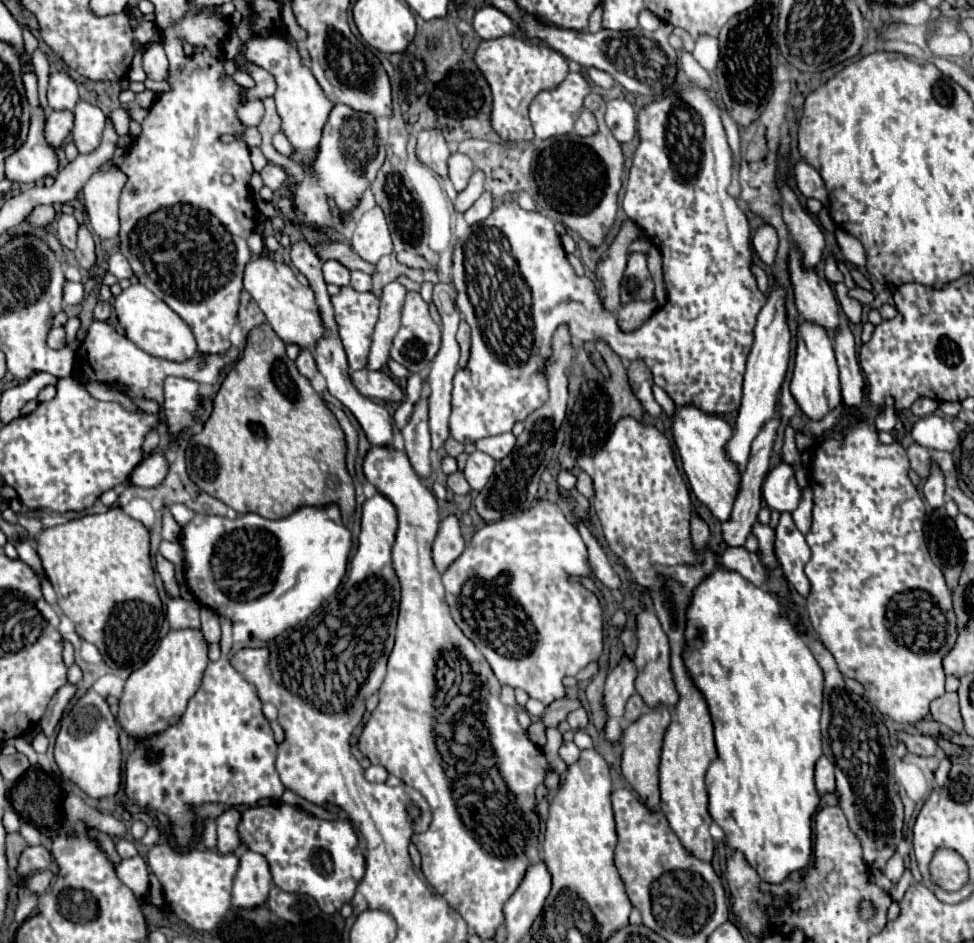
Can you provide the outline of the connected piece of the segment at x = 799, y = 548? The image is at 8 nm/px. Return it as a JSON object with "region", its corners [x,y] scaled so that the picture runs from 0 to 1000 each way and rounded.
{"region":[[[803,544],[797,559],[797,591],[807,608],[809,618],[823,633],[828,633],[832,629],[832,616],[825,610],[825,599],[832,593],[832,580],[825,567],[817,561],[811,544]]]}

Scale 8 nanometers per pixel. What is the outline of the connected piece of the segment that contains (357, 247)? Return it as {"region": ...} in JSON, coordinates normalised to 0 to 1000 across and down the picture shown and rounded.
{"region":[[[384,220],[376,224],[363,245],[361,245],[361,264],[378,279],[386,281],[392,270],[402,268],[402,253],[400,253],[400,241],[396,236],[396,230],[390,220]]]}

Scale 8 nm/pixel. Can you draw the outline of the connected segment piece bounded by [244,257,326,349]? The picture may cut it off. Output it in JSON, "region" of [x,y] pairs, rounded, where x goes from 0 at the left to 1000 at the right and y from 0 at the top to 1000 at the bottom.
{"region":[[[261,273],[251,287],[251,306],[261,315],[277,347],[292,364],[302,364],[308,370],[322,370],[326,359],[333,357],[335,349],[329,338],[322,309],[318,304],[314,306],[294,279],[283,279],[275,273]]]}

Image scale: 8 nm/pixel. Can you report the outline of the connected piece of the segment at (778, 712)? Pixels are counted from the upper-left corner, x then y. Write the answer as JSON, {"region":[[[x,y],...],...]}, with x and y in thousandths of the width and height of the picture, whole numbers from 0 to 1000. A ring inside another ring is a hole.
{"region":[[[737,601],[737,603],[735,603],[731,610],[729,610],[729,612],[725,612],[725,614],[723,614],[723,616],[721,616],[721,618],[715,622],[713,633],[710,633],[710,639],[708,639],[708,644],[706,644],[704,654],[706,654],[706,663],[704,663],[704,680],[706,680],[706,686],[704,686],[704,690],[702,690],[702,701],[704,701],[704,707],[706,707],[706,712],[708,712],[708,716],[710,716],[713,724],[715,724],[715,729],[721,733],[721,737],[723,737],[723,741],[725,741],[727,750],[729,750],[729,758],[731,758],[731,767],[733,767],[735,794],[737,794],[737,805],[735,805],[735,807],[729,811],[729,815],[727,815],[727,820],[725,820],[725,835],[727,835],[727,862],[729,862],[729,866],[733,869],[733,873],[737,873],[737,875],[743,879],[743,885],[745,885],[745,896],[747,896],[747,898],[752,898],[754,902],[764,905],[766,913],[770,915],[770,919],[772,919],[772,922],[776,922],[776,926],[780,928],[780,932],[782,932],[784,936],[795,936],[795,938],[801,938],[805,932],[809,932],[809,928],[811,928],[811,926],[815,926],[815,924],[821,924],[821,922],[830,919],[830,917],[832,917],[832,911],[834,911],[834,866],[836,866],[836,862],[838,862],[838,858],[840,858],[840,852],[842,852],[842,843],[840,843],[840,839],[838,839],[838,835],[836,835],[836,811],[838,811],[838,805],[842,805],[842,801],[844,801],[844,786],[842,786],[842,754],[844,754],[844,726],[846,726],[846,716],[844,716],[844,709],[842,709],[842,705],[838,703],[838,699],[836,699],[834,690],[830,688],[830,684],[825,682],[825,678],[821,676],[821,671],[815,667],[815,663],[813,663],[813,661],[809,659],[809,654],[803,650],[803,644],[801,644],[799,635],[797,635],[797,633],[793,633],[789,627],[774,622],[772,618],[768,618],[768,616],[762,612],[762,610],[758,610],[758,608],[754,608],[754,606],[745,606],[745,603]]]}

